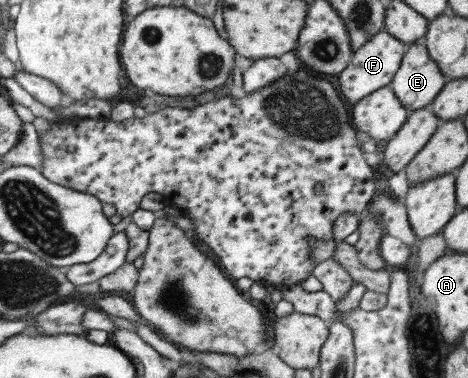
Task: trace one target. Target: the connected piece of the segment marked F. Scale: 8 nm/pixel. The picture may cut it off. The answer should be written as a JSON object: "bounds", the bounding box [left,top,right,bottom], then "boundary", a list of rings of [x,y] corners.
{"bounds":[338,29,407,103],"boundary":[[[384,29],[379,30],[373,37],[366,40],[357,48],[351,59],[338,75],[339,91],[346,103],[355,103],[366,95],[377,91],[379,88],[389,86],[400,65],[403,55],[407,52],[407,45],[403,44]]]}

